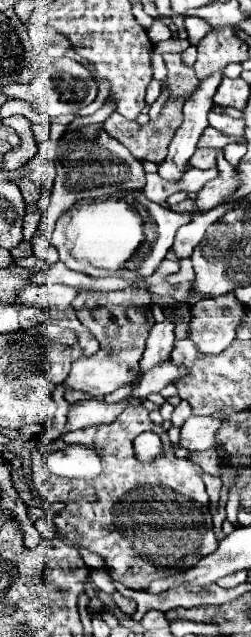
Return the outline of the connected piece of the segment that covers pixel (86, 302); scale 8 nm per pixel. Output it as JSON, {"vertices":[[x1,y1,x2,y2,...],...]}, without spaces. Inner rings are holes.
{"vertices":[[124,289,116,293,94,293,94,291,78,293,78,297,72,301,74,311,82,325,86,325,90,333,98,339,100,351,72,363,68,379,64,381,68,389,76,389,94,399,102,399,104,395,116,391,118,387,130,385,140,375,138,363,142,359,154,317,150,311,136,309,136,305,146,303,150,303,150,293,146,289]]}

